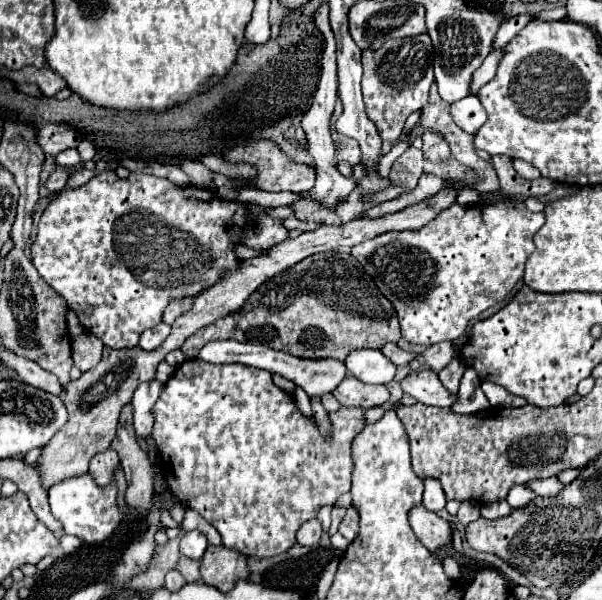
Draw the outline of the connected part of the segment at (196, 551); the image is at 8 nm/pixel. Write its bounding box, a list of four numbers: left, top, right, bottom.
[181,530,207,560]

